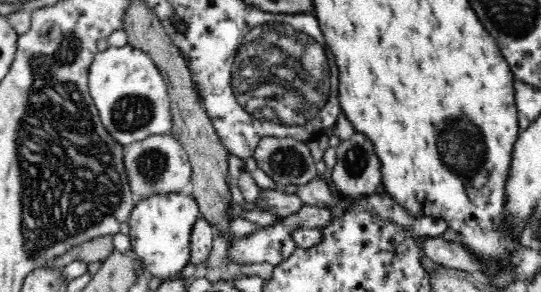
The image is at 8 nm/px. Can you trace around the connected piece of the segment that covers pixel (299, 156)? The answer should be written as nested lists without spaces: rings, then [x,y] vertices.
[[[262,137],[254,161],[276,185],[308,185],[318,177],[308,141],[298,141],[296,137]]]

